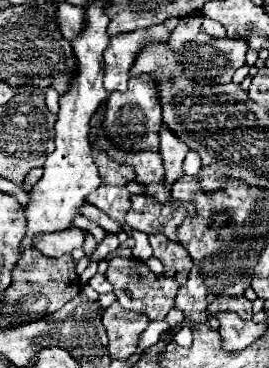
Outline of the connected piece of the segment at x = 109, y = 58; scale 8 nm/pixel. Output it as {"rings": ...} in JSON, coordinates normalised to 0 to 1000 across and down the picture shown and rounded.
{"rings":[[[613,68],[554,73],[554,79],[517,79],[494,90],[457,90],[435,101],[413,101],[405,128],[390,133],[390,209],[383,231],[398,247],[472,247],[472,220],[480,220],[480,188],[502,166],[502,144],[532,128],[532,111],[613,111],[628,106],[628,84]]]}

